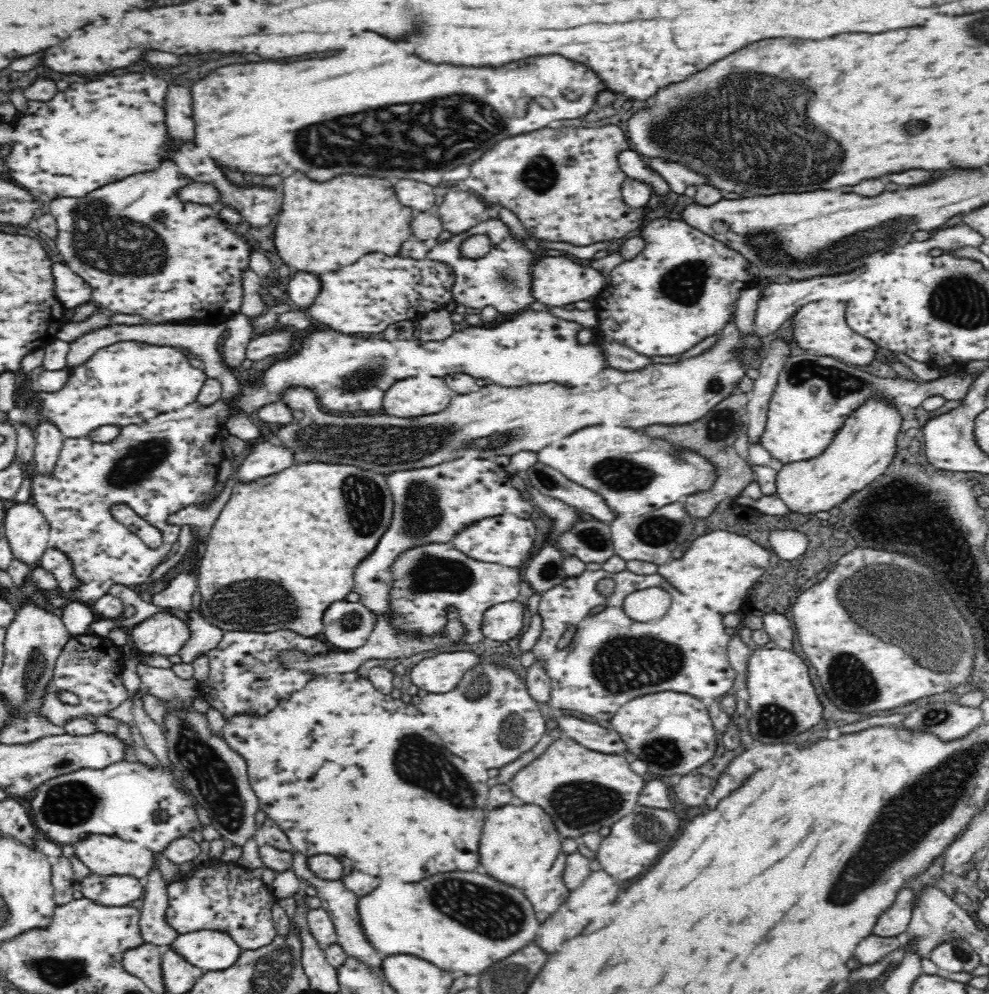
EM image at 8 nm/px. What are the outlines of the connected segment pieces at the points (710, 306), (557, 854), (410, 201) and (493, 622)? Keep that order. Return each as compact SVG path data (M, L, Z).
M660 217L649 221L644 230L638 234L644 239L646 246L644 246L644 249L632 258L632 260L624 261L622 264L618 264L618 266L613 268L609 274L609 285L595 297L596 304L594 309L597 314L597 329L599 333L610 341L613 340L621 344L621 346L631 348L632 351L640 355L648 357L678 356L679 354L688 352L688 350L692 350L692 348L694 348L698 342L702 342L704 338L719 334L725 327L725 324L732 320L732 316L734 316L734 312L736 312L738 293L746 287L756 286L759 282L760 278L756 276L756 274L752 276L752 270L746 270L750 264L744 260L742 255L738 254L734 249L724 246L722 242L708 235L708 233L704 233L698 228L692 228L692 225L686 224L684 220L678 222L678 220L668 220L666 217Z
M536 804L496 807L484 824L480 842L480 852L484 852L484 870L500 882L523 890L536 910L540 928L569 900L572 892L564 883L568 855L561 852L563 839L552 818Z
M398 180L394 184L394 194L398 198L398 202L402 206L408 206L408 208L414 208L418 212L426 212L426 210L432 210L436 202L436 194L434 194L434 188L428 186L428 184L422 184L422 182L412 182L412 180Z
M516 600L492 606L484 612L483 634L498 642L519 639L524 633L524 605Z

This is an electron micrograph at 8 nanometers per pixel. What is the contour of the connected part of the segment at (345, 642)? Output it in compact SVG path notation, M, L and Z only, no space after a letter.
M336 602L324 613L321 638L332 649L352 651L366 644L374 624L374 615L361 602Z

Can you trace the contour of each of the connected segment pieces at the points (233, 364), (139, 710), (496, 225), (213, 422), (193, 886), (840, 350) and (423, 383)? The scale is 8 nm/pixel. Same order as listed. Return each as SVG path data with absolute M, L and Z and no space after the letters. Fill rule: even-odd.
M236 313L224 324L228 328L228 338L224 340L222 346L222 363L230 371L242 366L242 362L247 359L246 348L249 346L250 339L254 338L254 328L252 321L248 320L243 314Z
M141 686L135 693L133 698L132 714L136 726L143 736L143 740L147 748L156 756L162 766L173 766L171 760L168 758L168 746L160 726L156 724L144 710L142 696L147 694L147 689Z
M499 219L483 220L478 226L470 228L468 232L462 232L462 234L452 236L448 240L436 243L434 240L429 244L426 258L443 262L452 269L455 276L452 287L453 300L457 305L464 304L466 308L480 310L483 306L492 305L499 313L504 314L504 312L518 312L520 308L530 308L530 304L536 301L532 300L532 296L528 292L531 280L530 266L534 264L533 252L519 242L516 244ZM476 234L487 236L491 242L488 254L478 260L462 255L462 242L466 242L470 236L476 236Z
M221 399L212 406L199 406L194 402L180 410L161 413L143 424L122 427L120 436L112 442L101 443L89 438L64 440L60 456L51 471L47 475L37 473L31 480L31 500L48 523L49 548L63 552L71 564L75 587L67 592L66 601L76 600L92 606L96 600L111 592L114 584L138 586L152 576L178 540L181 526L171 523L170 516L190 504L205 506L212 497L211 490L217 482L218 468L224 460L222 444L225 437L220 432L220 424L225 424L228 414L229 406ZM116 503L126 503L138 515L158 527L162 531L162 544L158 548L150 548L136 533L117 521L110 514L111 506Z
M219 860L211 861L194 867L182 880L168 885L170 908L168 908L168 922L178 930L178 933L203 930L217 930L227 932L242 950L256 950L274 942L277 935L273 921L275 905L281 906L281 900L274 896L270 886L266 886L260 878L254 878L249 870L241 867L237 862L224 863Z
M812 301L796 309L789 319L792 340L802 351L817 356L828 356L850 366L870 365L877 356L878 347L865 336L856 334L845 321L845 304L840 301Z
M412 378L392 384L384 392L382 412L392 416L416 418L442 412L452 398L452 390L442 378Z

